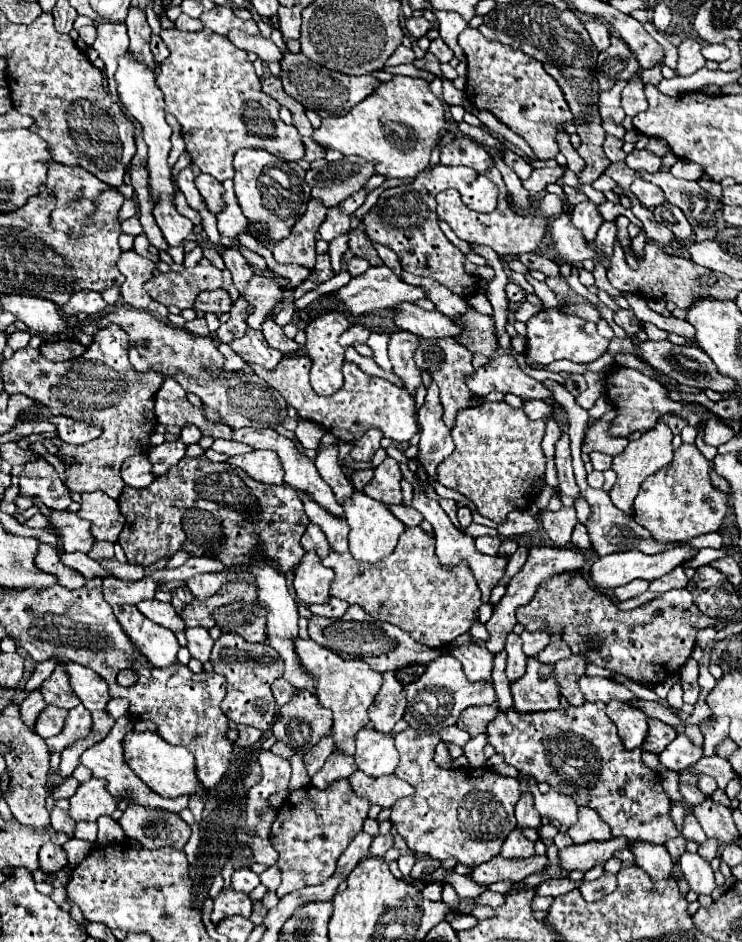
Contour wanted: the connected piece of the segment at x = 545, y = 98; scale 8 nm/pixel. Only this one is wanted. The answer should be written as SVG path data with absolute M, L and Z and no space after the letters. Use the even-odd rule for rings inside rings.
M468 27L462 31L458 43L464 49L468 61L464 89L468 101L480 111L494 113L512 131L520 133L534 149L534 155L538 159L554 159L558 153L558 129L574 121L564 93L558 89L558 83L554 83L554 77L546 73L544 65L538 59L502 45L500 41L488 41L478 29Z

